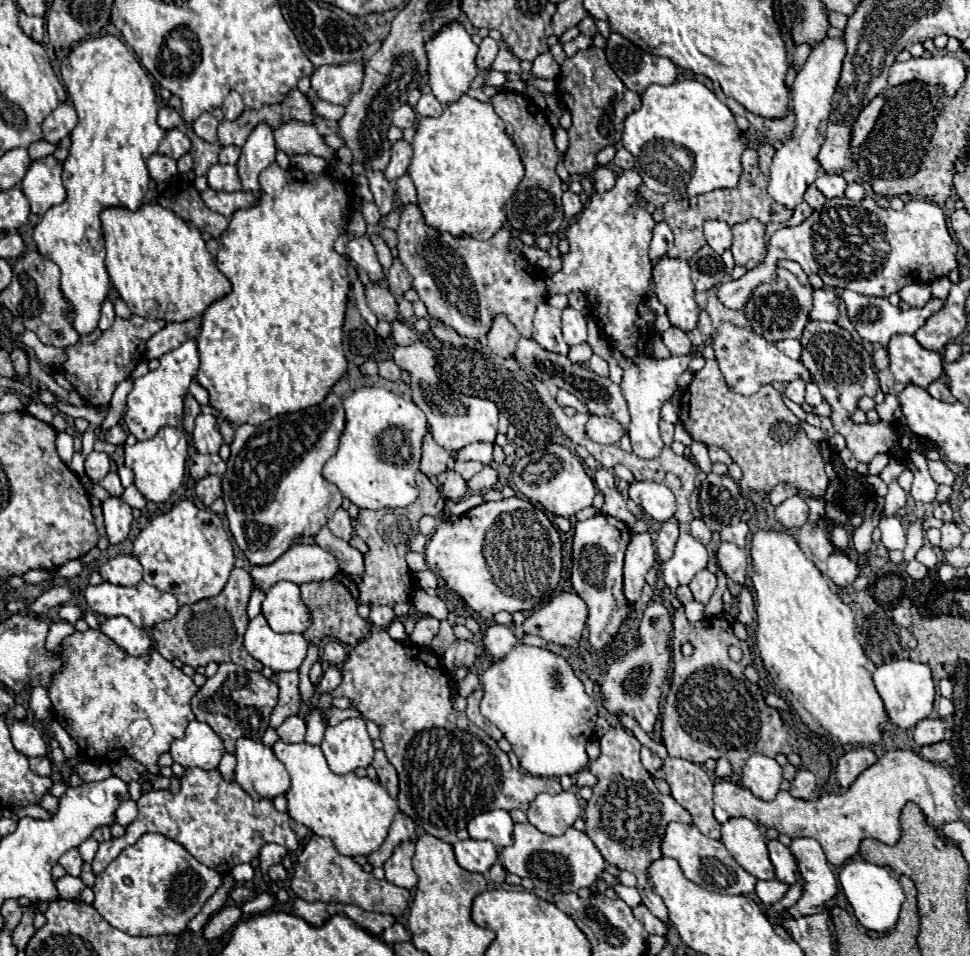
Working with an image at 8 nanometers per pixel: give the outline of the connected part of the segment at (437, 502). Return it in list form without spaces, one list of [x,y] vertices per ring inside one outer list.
[[[422,473],[416,475],[416,483],[418,483],[418,489],[420,489],[420,495],[412,505],[408,505],[404,509],[404,515],[406,515],[406,519],[412,527],[412,533],[416,533],[420,517],[436,515],[436,513],[444,511],[444,499],[440,497],[440,491],[436,489],[436,485]]]

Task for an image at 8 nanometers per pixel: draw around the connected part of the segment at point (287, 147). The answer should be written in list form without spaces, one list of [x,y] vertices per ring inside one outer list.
[[[290,121],[274,129],[274,139],[276,139],[276,147],[282,149],[288,157],[310,153],[310,155],[320,155],[326,161],[334,159],[334,151],[322,141],[314,125]]]

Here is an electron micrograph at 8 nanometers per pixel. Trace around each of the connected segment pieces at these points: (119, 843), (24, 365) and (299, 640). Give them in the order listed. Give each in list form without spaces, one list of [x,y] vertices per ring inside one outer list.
[[[186,769],[182,777],[180,793],[148,791],[138,799],[138,817],[126,827],[122,837],[100,843],[100,849],[92,861],[92,869],[98,875],[114,861],[120,851],[134,845],[144,833],[160,833],[180,843],[200,863],[228,875],[236,865],[250,863],[258,857],[258,851],[268,843],[268,815],[270,815],[270,843],[284,845],[288,851],[296,851],[306,839],[308,829],[292,821],[288,813],[280,813],[270,799],[254,799],[246,793],[238,781],[226,781],[218,769]]]
[[[14,349],[10,353],[10,357],[12,357],[12,363],[14,363],[16,375],[18,377],[26,377],[28,375],[28,357],[26,357],[26,353],[22,349]]]
[[[262,615],[250,619],[244,635],[246,651],[274,673],[296,671],[304,657],[308,643],[300,633],[274,633]]]

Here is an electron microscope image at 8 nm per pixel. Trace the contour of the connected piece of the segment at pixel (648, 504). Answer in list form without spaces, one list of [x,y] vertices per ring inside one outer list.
[[[636,481],[628,487],[630,499],[642,507],[642,511],[662,523],[668,521],[674,513],[676,513],[676,499],[674,493],[662,485],[662,483],[654,483],[654,481]]]

